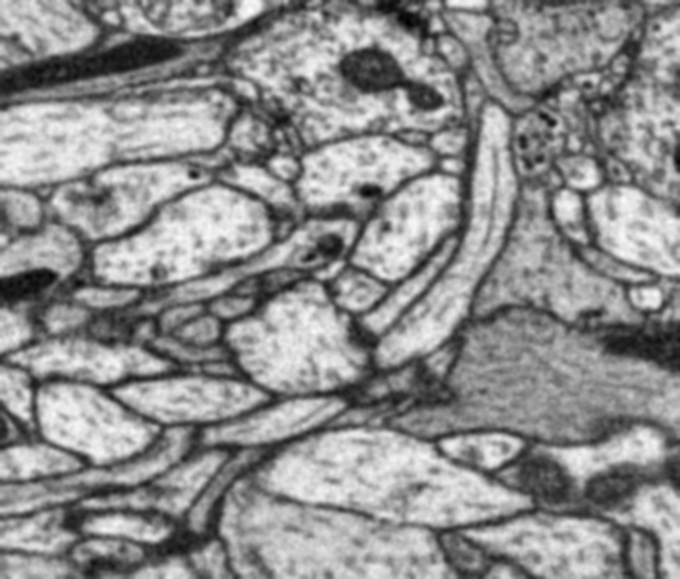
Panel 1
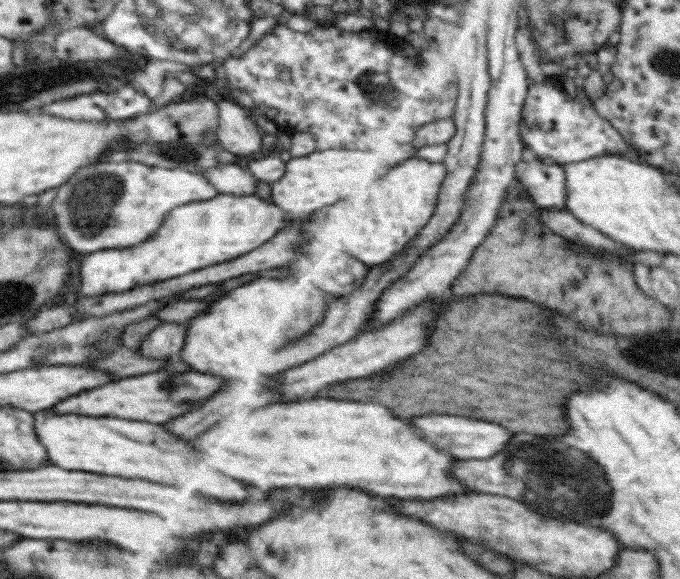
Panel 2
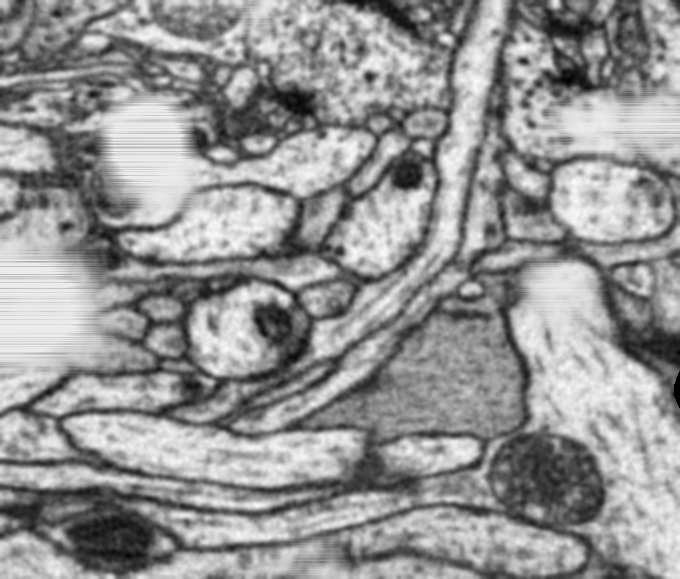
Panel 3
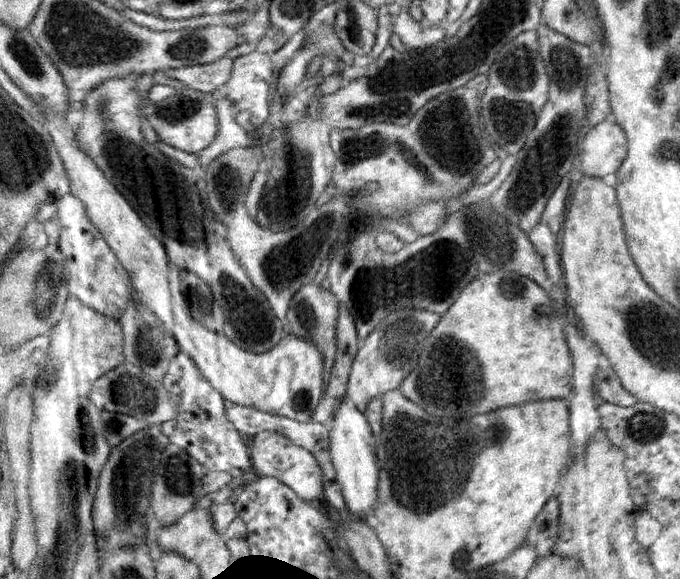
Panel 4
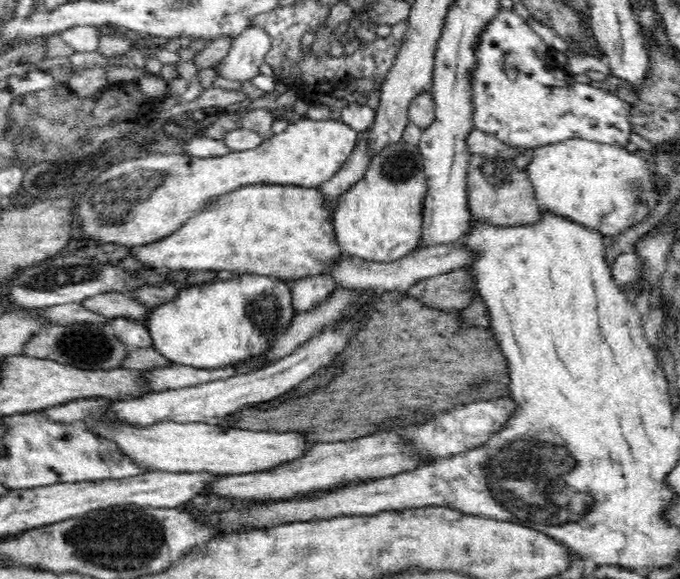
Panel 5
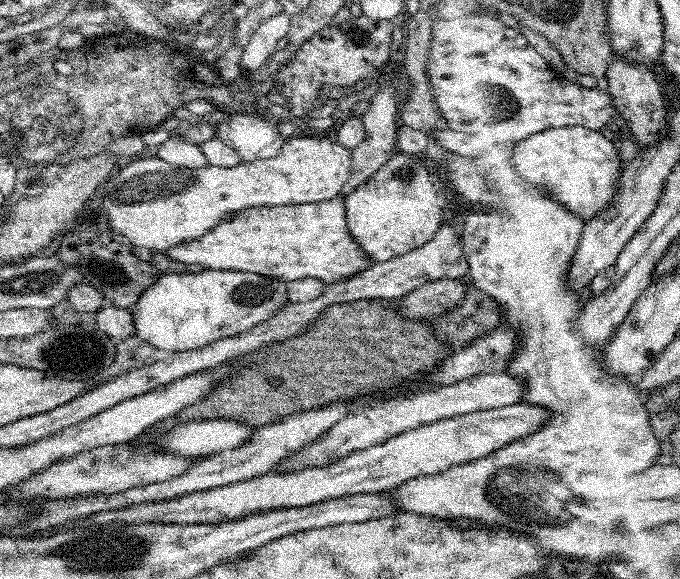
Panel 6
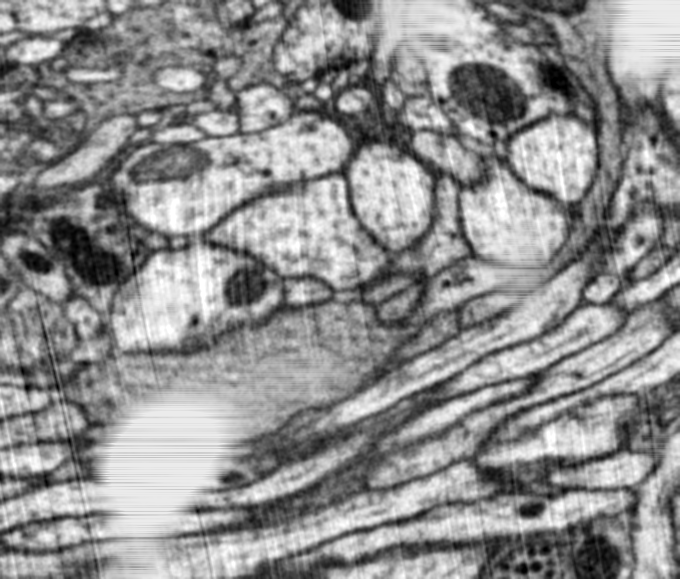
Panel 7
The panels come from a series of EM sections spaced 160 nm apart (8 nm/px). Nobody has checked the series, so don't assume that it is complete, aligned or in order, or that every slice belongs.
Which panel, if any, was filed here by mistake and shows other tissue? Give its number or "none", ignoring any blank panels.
4

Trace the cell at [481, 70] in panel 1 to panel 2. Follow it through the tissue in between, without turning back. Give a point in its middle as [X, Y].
[441, 36]

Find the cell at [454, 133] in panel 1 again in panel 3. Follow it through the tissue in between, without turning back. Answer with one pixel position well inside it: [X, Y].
[426, 124]

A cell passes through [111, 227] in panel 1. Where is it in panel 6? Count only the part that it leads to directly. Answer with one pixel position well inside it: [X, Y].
[158, 207]

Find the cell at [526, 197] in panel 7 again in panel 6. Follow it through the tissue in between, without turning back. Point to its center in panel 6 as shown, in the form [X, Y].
[565, 486]

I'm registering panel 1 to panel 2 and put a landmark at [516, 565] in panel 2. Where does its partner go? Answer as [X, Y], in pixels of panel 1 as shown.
[510, 576]

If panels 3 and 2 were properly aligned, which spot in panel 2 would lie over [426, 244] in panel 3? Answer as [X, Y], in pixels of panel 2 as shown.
[422, 223]

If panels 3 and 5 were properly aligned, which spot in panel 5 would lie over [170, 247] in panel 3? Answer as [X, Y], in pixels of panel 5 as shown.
[165, 258]

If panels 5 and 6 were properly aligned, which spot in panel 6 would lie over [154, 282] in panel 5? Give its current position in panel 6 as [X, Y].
[151, 281]

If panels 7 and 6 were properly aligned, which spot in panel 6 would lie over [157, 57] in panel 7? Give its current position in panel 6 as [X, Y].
[153, 65]

